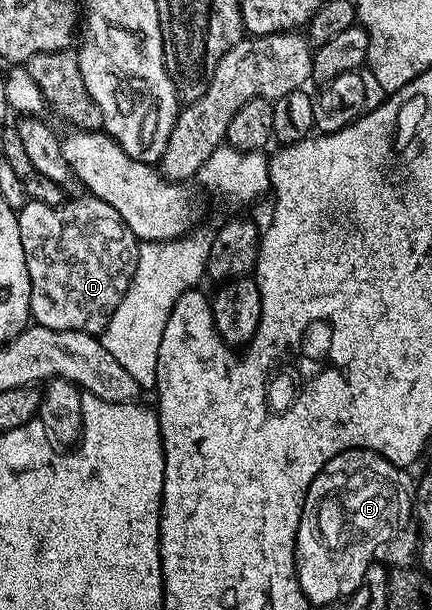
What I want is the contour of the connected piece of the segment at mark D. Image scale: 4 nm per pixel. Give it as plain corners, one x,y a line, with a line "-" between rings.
83,196
58,205
28,200
18,211
18,231
30,275
31,320
58,331
100,335
130,287
138,242
110,203

